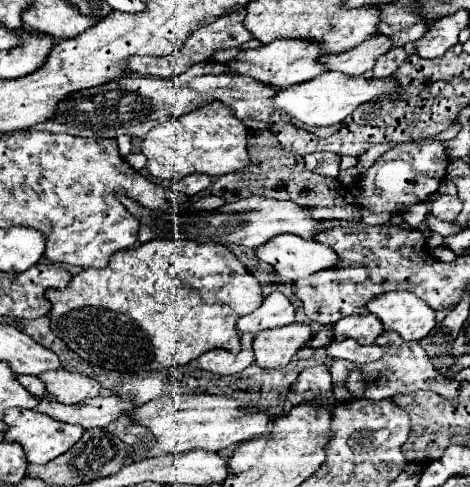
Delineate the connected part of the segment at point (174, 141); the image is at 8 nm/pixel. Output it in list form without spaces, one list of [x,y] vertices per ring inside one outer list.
[[[218,100],[180,118],[172,118],[154,126],[142,140],[140,152],[148,158],[146,168],[150,174],[170,182],[178,182],[192,172],[204,172],[218,178],[250,164],[246,150],[246,126],[234,116],[230,108],[224,108]]]

